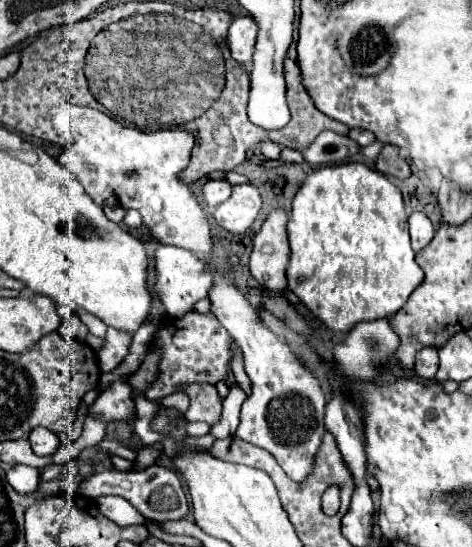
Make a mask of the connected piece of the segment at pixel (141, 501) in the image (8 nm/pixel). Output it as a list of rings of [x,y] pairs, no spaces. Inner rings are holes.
[[[148,466],[142,472],[118,472],[118,470],[104,470],[96,472],[90,478],[80,482],[80,492],[88,498],[98,498],[104,494],[116,494],[126,498],[144,518],[156,520],[156,522],[168,522],[168,520],[184,520],[190,514],[188,500],[182,492],[182,484],[174,470],[164,466]]]

